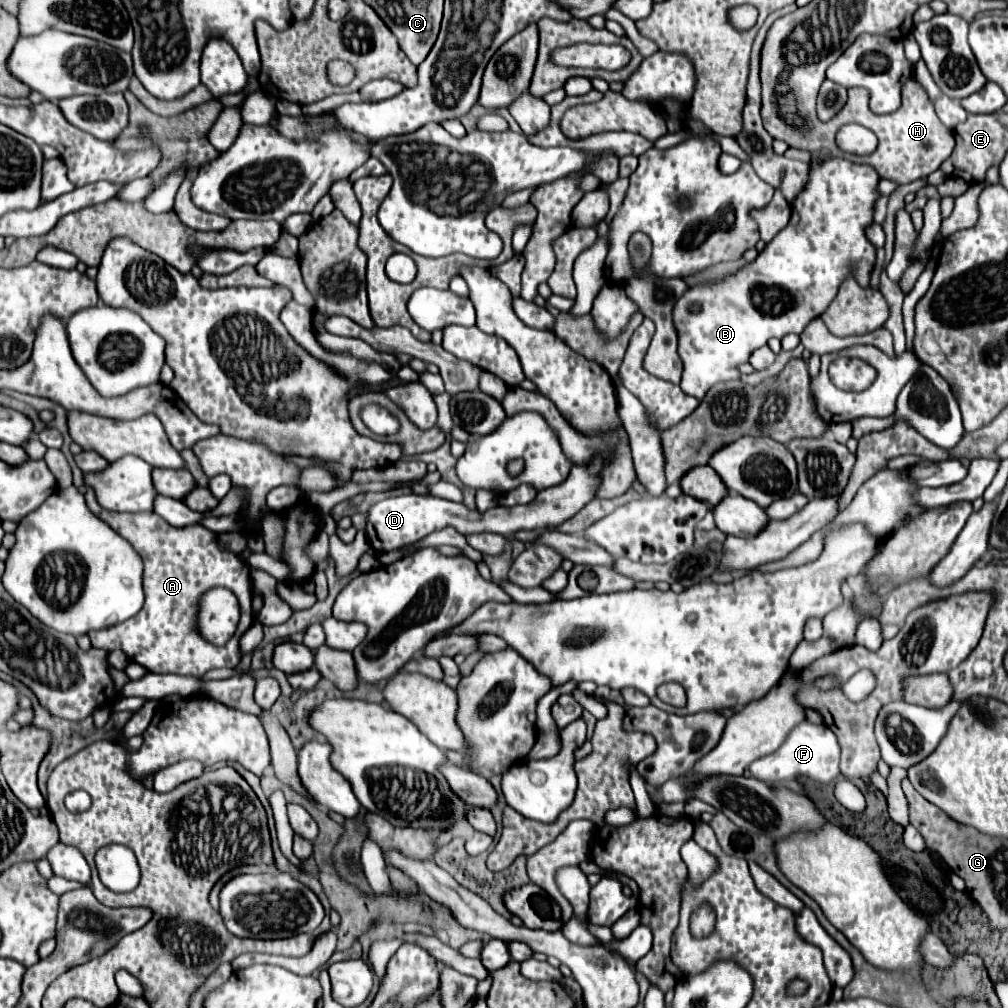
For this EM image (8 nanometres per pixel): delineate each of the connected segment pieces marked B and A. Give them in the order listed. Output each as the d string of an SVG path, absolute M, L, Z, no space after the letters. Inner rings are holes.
M824 159L812 161L808 171L808 183L792 201L792 219L790 223L766 245L758 259L736 275L726 277L720 283L690 287L686 297L674 305L674 323L678 327L678 353L684 361L682 373L682 391L702 401L710 387L724 381L740 381L740 365L748 363L752 353L758 347L764 347L768 339L796 333L800 335L806 325L820 317L828 305L834 301L842 279L848 273L854 273L860 287L870 287L870 273L876 263L876 247L868 241L866 229L874 223L874 205L880 197L878 193L880 175L870 165L858 165L846 159ZM698 303L700 309L692 311L690 307Z
M86 487L86 503L90 511L106 521L120 537L124 537L136 553L142 557L144 563L144 595L146 603L140 609L134 619L128 619L126 623L120 623L118 627L108 627L102 631L90 631L90 641L92 647L104 649L104 651L114 651L122 649L126 657L142 667L146 667L152 673L176 673L176 675L192 675L192 677L202 677L210 669L234 669L240 661L240 649L238 649L238 639L240 635L254 623L254 613L252 613L252 583L250 583L250 565L238 559L236 553L222 549L218 535L214 531L208 531L206 527L172 527L166 523L162 517L156 513L144 513L144 515L130 515L130 513L116 513L116 511L106 511L98 505L94 489ZM214 587L224 587L230 589L240 603L240 623L234 633L234 637L226 645L212 645L208 643L200 631L198 631L198 613L200 613L200 599L206 591Z

